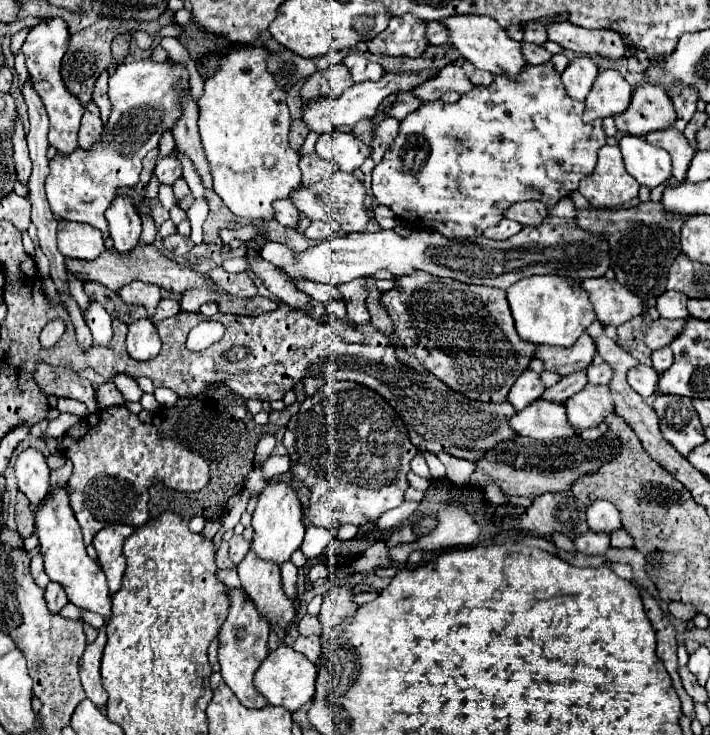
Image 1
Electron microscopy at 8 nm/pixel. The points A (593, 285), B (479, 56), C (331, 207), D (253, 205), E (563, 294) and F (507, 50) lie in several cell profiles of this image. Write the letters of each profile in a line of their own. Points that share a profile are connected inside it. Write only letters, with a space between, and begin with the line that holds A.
A
B F
C
D
E

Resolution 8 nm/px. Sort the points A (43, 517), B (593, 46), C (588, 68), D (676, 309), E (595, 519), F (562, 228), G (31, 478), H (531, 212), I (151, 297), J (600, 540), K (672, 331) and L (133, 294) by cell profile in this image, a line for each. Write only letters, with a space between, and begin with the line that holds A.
A
B
C
D
E
F
G
H
I L
J
K

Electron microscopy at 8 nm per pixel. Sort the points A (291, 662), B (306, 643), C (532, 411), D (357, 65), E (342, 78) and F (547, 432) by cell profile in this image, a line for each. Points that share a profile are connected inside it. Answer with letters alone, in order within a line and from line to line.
A
B
C F
D
E

